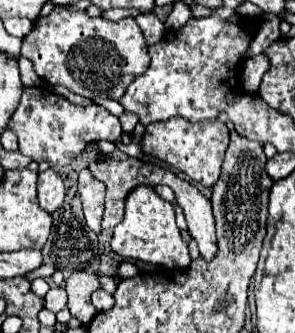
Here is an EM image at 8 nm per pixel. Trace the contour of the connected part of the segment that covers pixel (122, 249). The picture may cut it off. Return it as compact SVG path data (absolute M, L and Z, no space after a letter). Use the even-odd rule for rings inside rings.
M137 186L125 198L125 218L113 230L111 248L125 260L141 260L147 264L159 264L171 270L187 268L191 264L187 244L181 238L181 230L175 224L175 210L171 202L163 200L151 186Z

